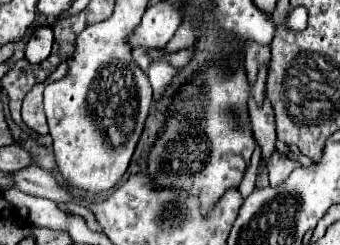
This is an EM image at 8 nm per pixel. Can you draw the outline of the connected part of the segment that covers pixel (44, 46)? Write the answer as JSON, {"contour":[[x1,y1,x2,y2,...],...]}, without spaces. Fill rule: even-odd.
{"contour":[[34,30,32,34,32,40,28,38,26,42,26,52,24,52,24,58,30,62,30,64,40,64,48,58,50,54,50,48,52,48,52,36,50,40,38,40,40,38,40,30]]}

